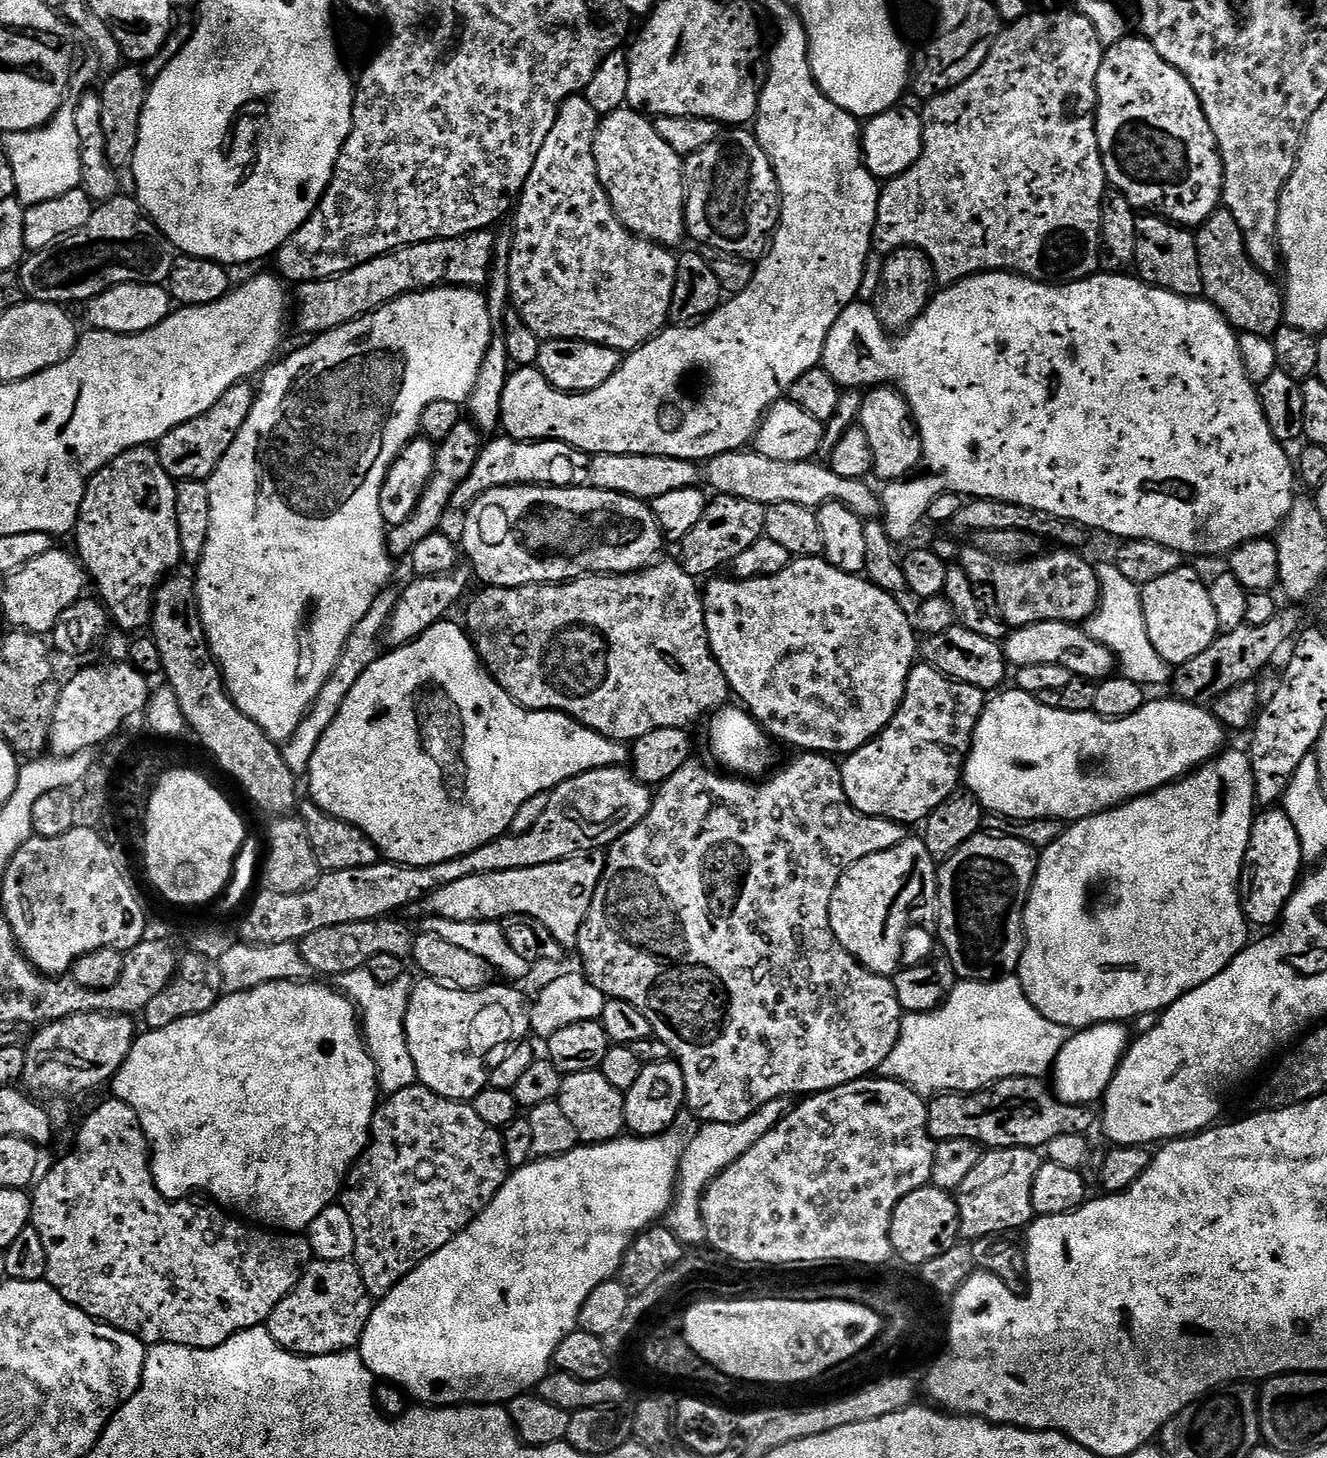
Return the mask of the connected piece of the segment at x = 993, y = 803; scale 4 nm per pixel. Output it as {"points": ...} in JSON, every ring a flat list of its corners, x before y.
{"points":[[1011,690,1012,692,1001,691,999,694,1001,696,996,696,987,701,984,706,984,713,980,715,980,721,976,727,976,737,972,740,972,751,969,752,967,761,964,765,964,775,962,777,963,783,968,784,967,791,971,795,975,796,977,800,980,801,981,808,987,810,989,813,998,815,998,816,1007,816,1009,820,1058,820,1061,822,1075,822,1077,820,1085,820,1088,816,1096,816,1099,812,1107,812,1109,808,1118,808,1122,804,1127,804,1129,800,1137,800,1140,796,1146,796,1149,792,1156,792,1159,788,1166,787,1167,784,1174,784,1177,780,1193,773,1197,768,1215,761,1216,757,1220,755,1222,749,1225,747,1224,744,1224,734,1226,734,1226,728,1223,724,1220,723,1220,719,1212,713,1207,707,1201,706,1199,704,1188,704,1184,700,1179,698,1171,698,1172,700,1152,700,1149,699,1142,706,1142,710,1138,710,1134,714,1130,714,1126,718,1121,720,1106,720,1102,716,1097,716,1095,712,1067,712,1061,708,1051,708,1050,706,1042,706,1039,699,1033,693,1022,692,1019,690]]}

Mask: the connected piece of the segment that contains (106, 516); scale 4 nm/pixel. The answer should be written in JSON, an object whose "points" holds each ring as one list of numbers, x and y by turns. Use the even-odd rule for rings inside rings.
{"points":[[145,446,124,453,99,473,88,489,84,505,80,507,80,522,74,532,75,551,91,583,92,580,96,583,100,591,99,599,107,608,111,621,124,632,136,632,144,627,147,629,153,623,157,589,179,569,176,567,185,559,180,545,179,497,177,481,164,469,159,451]]}

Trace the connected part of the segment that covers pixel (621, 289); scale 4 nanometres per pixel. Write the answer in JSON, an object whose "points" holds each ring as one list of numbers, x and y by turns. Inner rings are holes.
{"points":[[583,94,570,97,556,110,554,130,546,134,546,142,542,142,542,150,538,150,538,158,534,158,534,166,520,191,520,199,514,208,516,216,516,249,510,252,510,296,514,301,514,308,521,320,530,331,544,340,585,340,601,344,607,348,614,348,621,354,627,354,648,343,653,336,660,335,670,320,672,299,676,289,676,275,678,274,678,256,663,244,656,244,653,240,646,240,631,232,625,224,616,217,612,203,608,200,606,190,598,178,598,166,594,162,594,138,600,125,601,116,590,106]]}

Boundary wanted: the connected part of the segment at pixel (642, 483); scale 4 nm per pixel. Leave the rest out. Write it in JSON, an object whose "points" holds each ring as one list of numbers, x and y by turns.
{"points":[[606,454,605,456,596,456,592,461,591,483,595,487,645,502,662,498,662,494,670,494,670,490,686,490,699,485,701,480,702,468,699,463,669,456]]}

